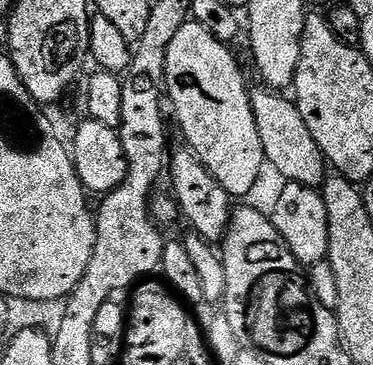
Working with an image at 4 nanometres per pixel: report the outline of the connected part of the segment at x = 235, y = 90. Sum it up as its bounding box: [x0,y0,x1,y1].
[166,22,266,197]

